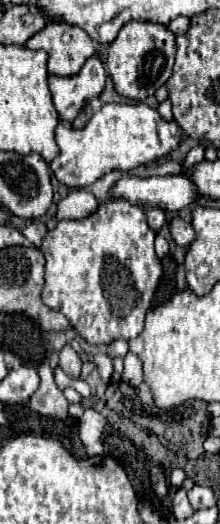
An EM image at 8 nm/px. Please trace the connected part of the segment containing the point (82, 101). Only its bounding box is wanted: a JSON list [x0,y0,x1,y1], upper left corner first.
[49,56,107,120]

